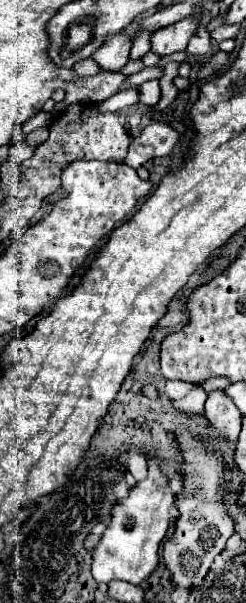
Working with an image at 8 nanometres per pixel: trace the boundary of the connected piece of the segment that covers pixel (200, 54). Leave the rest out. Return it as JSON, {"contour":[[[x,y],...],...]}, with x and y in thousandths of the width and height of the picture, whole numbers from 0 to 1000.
{"contour":[[[837,45],[805,48],[805,55],[772,65],[772,75],[764,75],[756,88],[789,91],[813,101],[829,101],[837,95],[862,91],[862,65],[854,65],[854,55],[837,51]]]}

